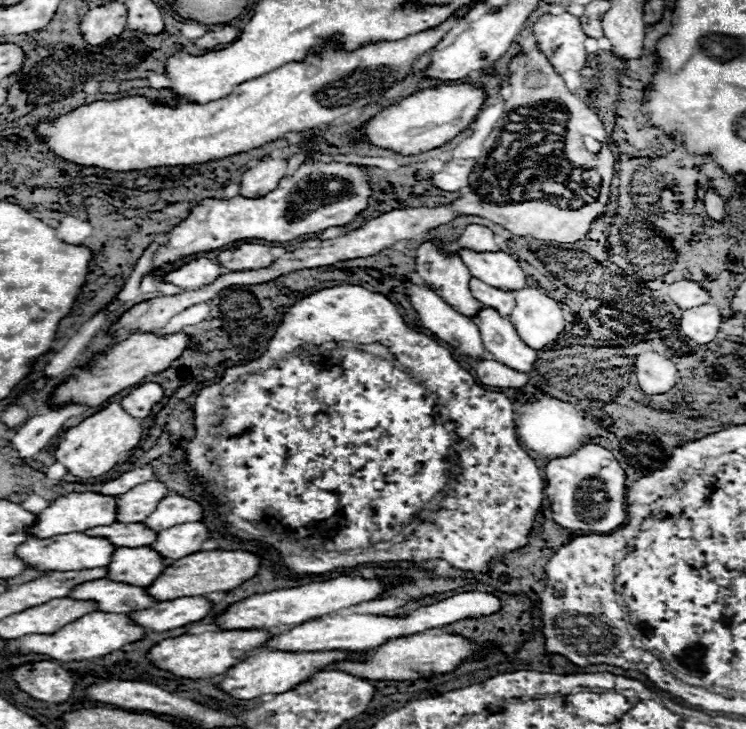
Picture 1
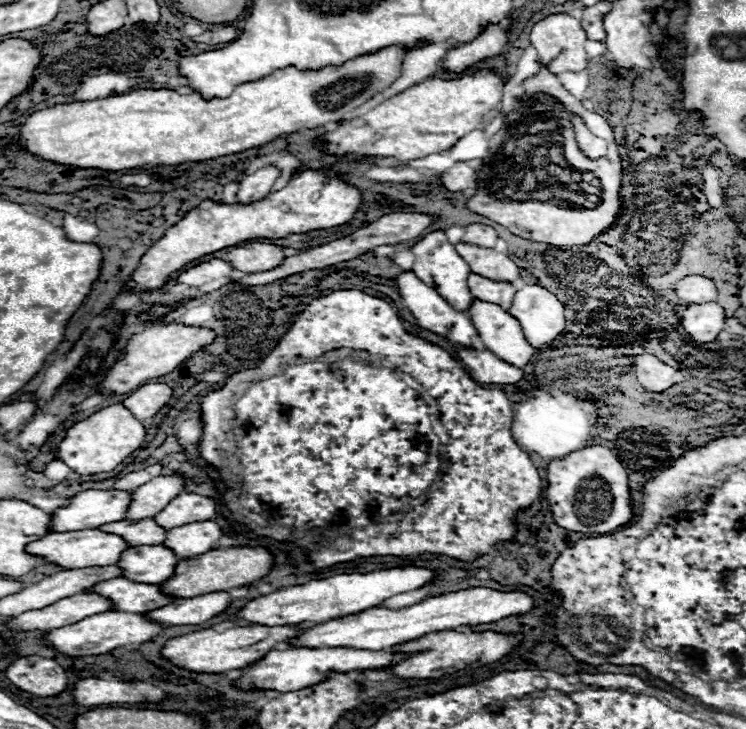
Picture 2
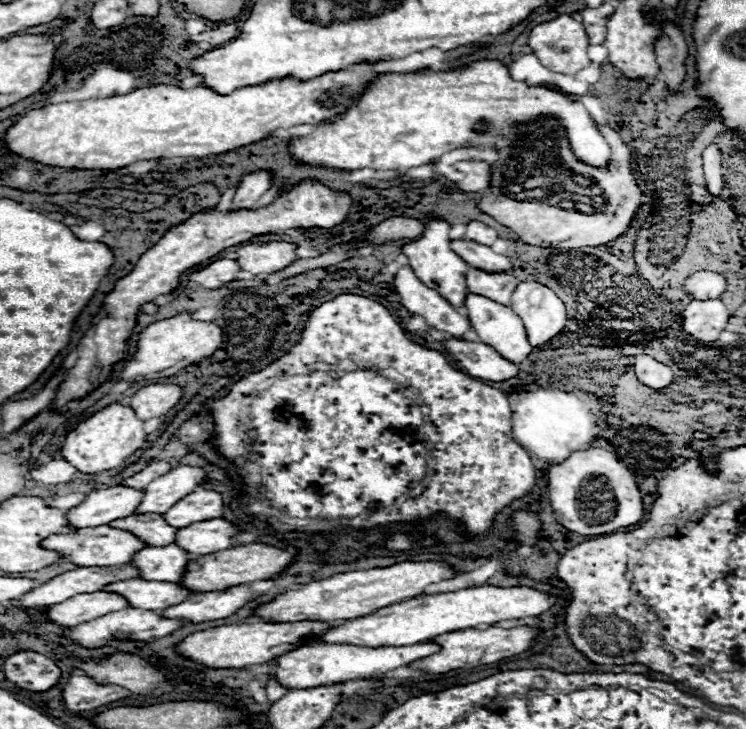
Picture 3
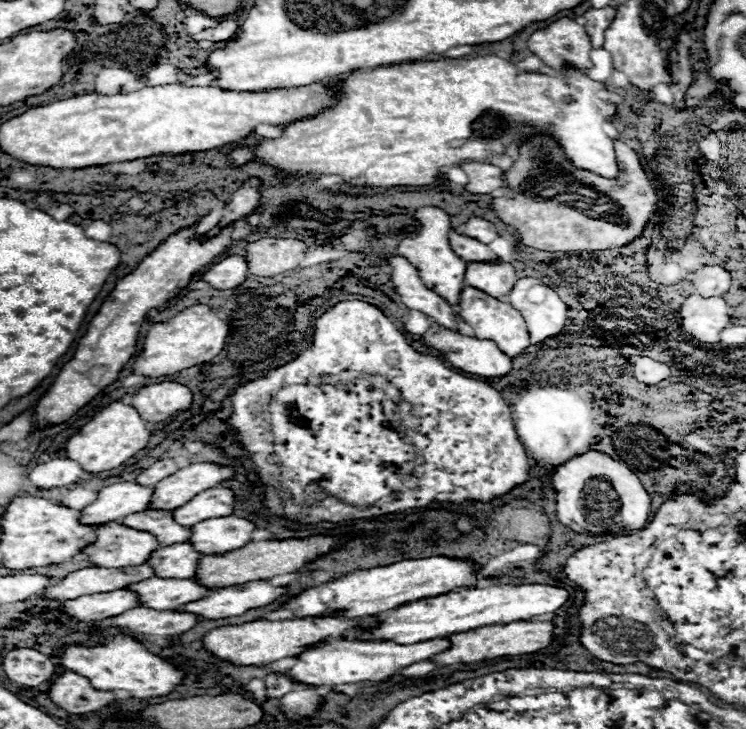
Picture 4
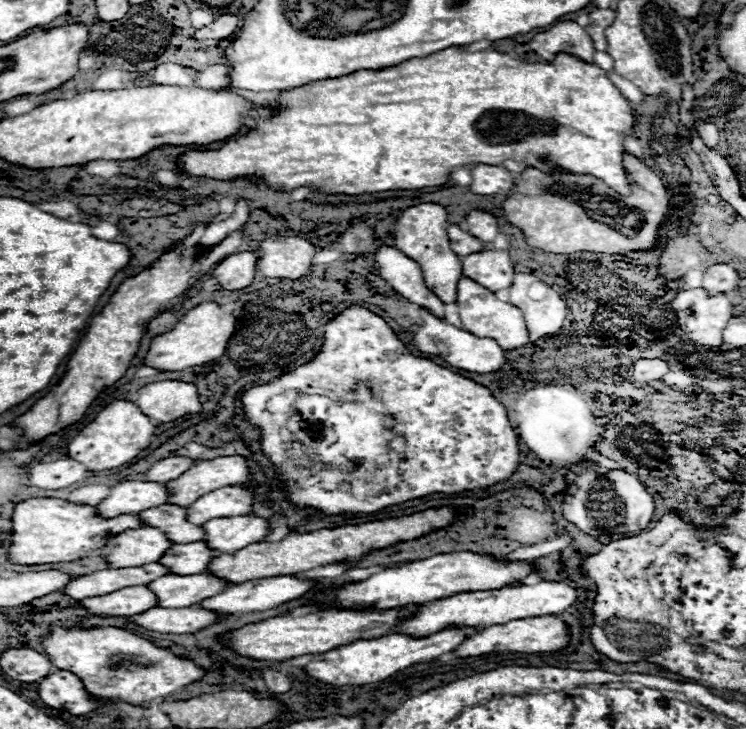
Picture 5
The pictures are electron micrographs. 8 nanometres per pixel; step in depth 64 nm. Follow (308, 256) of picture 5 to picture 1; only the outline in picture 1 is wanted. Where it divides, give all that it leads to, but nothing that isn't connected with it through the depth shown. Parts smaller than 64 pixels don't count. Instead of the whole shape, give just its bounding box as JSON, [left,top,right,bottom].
[218,242,276,270]

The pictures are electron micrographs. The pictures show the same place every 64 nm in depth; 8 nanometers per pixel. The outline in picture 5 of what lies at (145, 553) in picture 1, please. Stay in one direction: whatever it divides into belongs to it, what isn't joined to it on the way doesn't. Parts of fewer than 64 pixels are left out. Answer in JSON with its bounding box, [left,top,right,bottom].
[160,542,218,576]

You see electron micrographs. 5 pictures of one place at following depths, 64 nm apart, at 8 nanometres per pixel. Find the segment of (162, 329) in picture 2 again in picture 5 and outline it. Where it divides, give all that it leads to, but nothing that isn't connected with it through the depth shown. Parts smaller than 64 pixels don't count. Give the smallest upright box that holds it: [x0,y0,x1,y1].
[146,302,238,370]

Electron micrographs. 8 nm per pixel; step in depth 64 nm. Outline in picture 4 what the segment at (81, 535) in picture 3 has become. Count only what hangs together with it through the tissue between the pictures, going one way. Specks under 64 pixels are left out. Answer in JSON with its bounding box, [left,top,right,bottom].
[82,522,160,568]

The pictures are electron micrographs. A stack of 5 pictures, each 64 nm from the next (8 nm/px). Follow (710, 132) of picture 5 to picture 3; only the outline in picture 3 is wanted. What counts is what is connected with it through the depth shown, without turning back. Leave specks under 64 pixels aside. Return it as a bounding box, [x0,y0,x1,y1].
[702,144,722,180]

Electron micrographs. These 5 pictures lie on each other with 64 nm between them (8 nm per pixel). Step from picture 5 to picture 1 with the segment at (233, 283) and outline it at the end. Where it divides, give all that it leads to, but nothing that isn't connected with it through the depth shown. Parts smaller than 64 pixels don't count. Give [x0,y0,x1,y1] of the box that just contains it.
[164,258,224,290]

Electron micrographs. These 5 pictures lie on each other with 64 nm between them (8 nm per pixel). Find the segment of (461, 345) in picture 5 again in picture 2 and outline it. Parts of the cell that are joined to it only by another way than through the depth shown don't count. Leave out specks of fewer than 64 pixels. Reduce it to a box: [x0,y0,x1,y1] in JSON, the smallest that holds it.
[456,348,524,384]

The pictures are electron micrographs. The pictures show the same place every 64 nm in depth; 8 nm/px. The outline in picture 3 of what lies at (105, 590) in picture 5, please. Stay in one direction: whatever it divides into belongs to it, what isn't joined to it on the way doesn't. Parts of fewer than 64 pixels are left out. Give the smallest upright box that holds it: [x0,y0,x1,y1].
[14,566,140,608]

